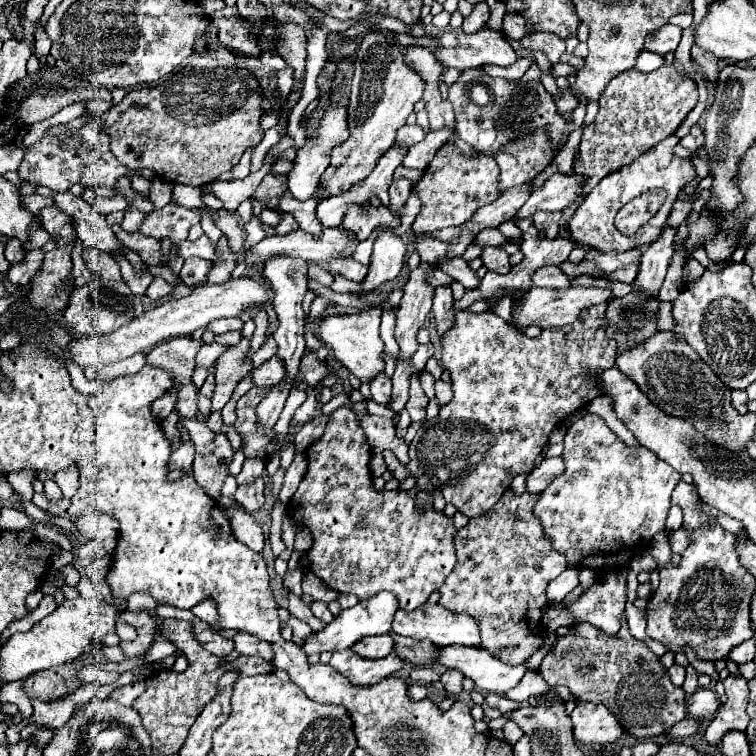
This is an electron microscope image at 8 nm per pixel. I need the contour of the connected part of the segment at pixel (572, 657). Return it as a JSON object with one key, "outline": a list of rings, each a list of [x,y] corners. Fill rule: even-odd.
{"outline":[[[587,622],[571,626],[571,632],[559,638],[555,650],[541,662],[539,672],[547,684],[567,686],[575,696],[583,696],[583,700],[607,706],[611,712],[615,712],[615,716],[619,716],[625,732],[637,740],[661,736],[687,716],[683,688],[669,680],[667,668],[647,646],[639,642],[615,642],[603,632],[593,634],[593,626]],[[583,666],[593,670],[587,676],[579,676],[577,670]]]}

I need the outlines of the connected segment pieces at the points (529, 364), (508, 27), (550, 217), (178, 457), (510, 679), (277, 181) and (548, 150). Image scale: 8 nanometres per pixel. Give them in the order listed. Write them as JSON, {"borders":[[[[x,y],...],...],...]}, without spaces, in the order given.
{"borders":[[[[607,302],[585,308],[573,324],[543,328],[537,338],[529,338],[509,326],[493,312],[457,312],[455,324],[443,336],[443,366],[453,378],[453,400],[445,404],[433,420],[427,420],[415,434],[407,468],[417,478],[417,490],[443,490],[451,502],[465,516],[481,516],[503,496],[513,478],[533,468],[533,460],[547,446],[549,434],[569,414],[585,408],[595,396],[601,396],[601,372],[615,366],[617,342],[605,334],[607,330]]],[[[505,14],[503,24],[505,24],[505,36],[509,36],[509,38],[519,40],[523,34],[527,36],[527,34],[535,32],[533,26],[529,26],[529,22],[521,14]]],[[[537,212],[533,216],[535,226],[547,234],[547,238],[557,238],[559,236],[559,222],[561,222],[561,212]]],[[[191,440],[181,442],[181,446],[171,452],[167,468],[169,468],[169,470],[191,470],[193,454],[195,454],[195,446],[191,444]]],[[[475,646],[441,648],[437,662],[443,664],[445,668],[461,670],[467,678],[475,682],[477,690],[497,692],[497,694],[515,688],[529,670],[525,664],[519,666],[503,664],[485,648],[475,648]]],[[[267,174],[261,184],[257,186],[253,198],[257,202],[261,202],[263,208],[267,210],[275,210],[279,208],[279,198],[285,194],[287,190],[287,176],[273,176],[273,174]]],[[[537,128],[533,134],[505,144],[493,156],[501,170],[499,192],[533,180],[541,170],[545,170],[551,164],[555,156],[553,152],[555,148],[545,128]]]]}

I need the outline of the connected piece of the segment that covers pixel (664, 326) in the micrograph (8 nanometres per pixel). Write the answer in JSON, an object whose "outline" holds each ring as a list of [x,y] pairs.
{"outline":[[[661,301],[657,316],[657,325],[660,331],[672,331],[674,320],[672,315],[672,303]]]}

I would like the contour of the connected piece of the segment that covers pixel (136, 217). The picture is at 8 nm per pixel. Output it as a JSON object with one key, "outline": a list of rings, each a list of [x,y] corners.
{"outline":[[[129,206],[129,208],[125,210],[125,218],[123,218],[123,222],[121,222],[121,228],[127,230],[127,232],[137,232],[137,228],[139,228],[139,224],[141,224],[143,218],[145,218],[143,212],[139,212],[139,210],[135,210],[135,208]]]}

